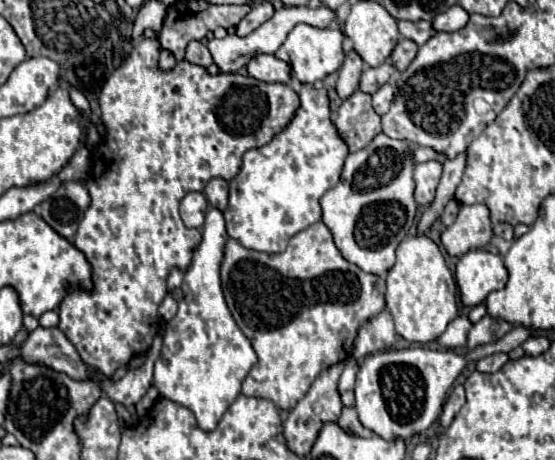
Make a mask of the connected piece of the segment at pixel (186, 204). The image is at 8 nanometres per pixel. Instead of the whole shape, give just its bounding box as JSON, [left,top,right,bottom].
[180,191,208,229]

